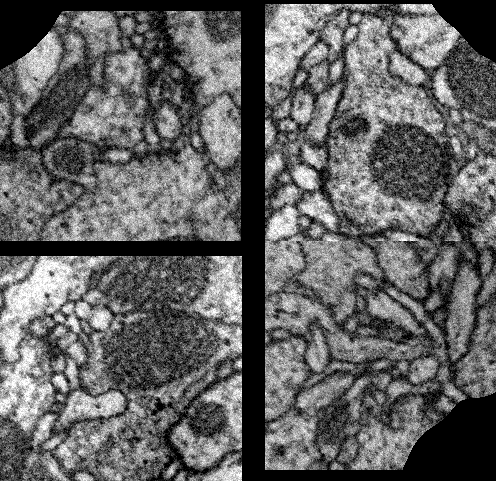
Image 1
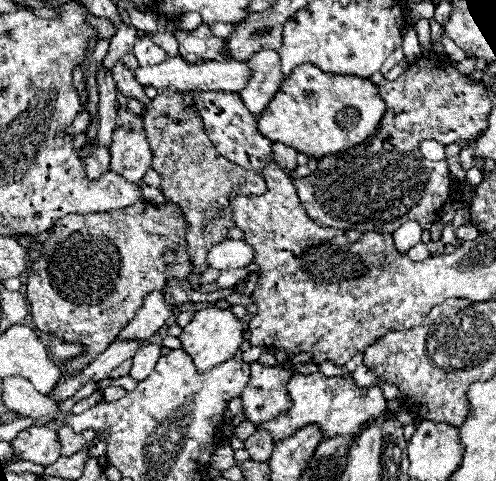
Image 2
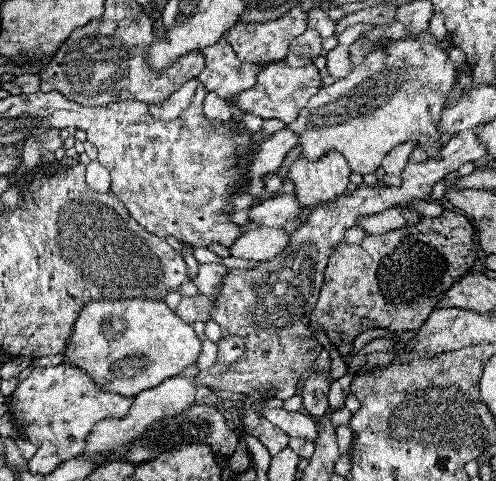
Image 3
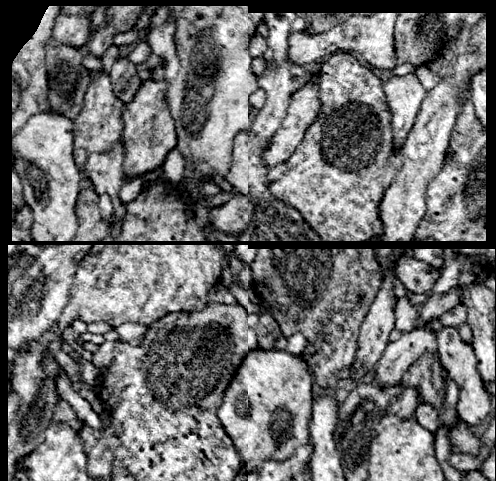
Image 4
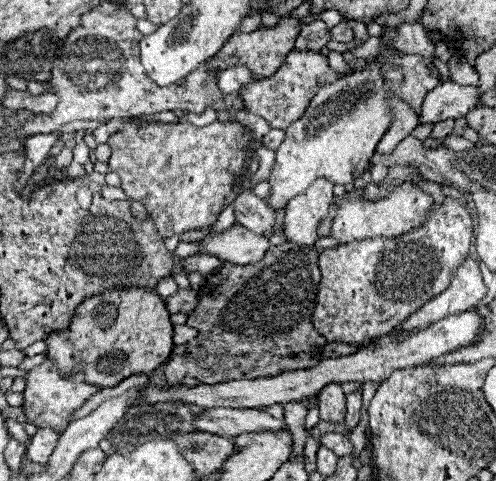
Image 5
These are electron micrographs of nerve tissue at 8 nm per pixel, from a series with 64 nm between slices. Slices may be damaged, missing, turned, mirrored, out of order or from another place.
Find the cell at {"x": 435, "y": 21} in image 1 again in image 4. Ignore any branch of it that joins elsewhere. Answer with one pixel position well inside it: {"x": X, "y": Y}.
{"x": 372, "y": 36}

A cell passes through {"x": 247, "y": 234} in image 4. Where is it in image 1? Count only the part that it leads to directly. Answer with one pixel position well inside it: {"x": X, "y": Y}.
{"x": 282, "y": 223}

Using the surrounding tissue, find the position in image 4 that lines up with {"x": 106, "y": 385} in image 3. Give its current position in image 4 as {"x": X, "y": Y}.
{"x": 285, "y": 447}

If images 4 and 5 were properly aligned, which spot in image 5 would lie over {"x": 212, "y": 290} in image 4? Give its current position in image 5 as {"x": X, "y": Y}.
{"x": 183, "y": 234}

